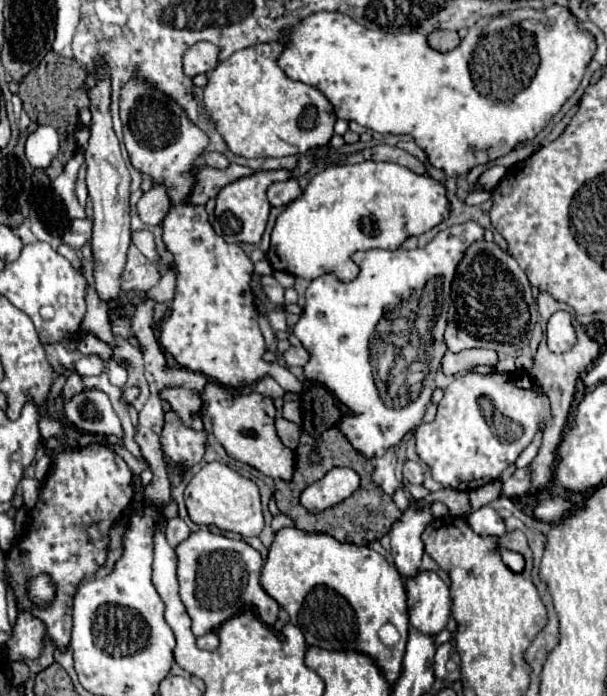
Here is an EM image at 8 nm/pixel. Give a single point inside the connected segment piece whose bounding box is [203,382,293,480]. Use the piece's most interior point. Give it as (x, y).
(243, 423)

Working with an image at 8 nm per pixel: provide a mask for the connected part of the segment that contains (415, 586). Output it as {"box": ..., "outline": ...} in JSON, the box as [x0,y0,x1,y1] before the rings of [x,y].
{"box":[405,570,451,634],"outline":[[[419,570],[413,580],[405,580],[407,612],[411,626],[425,634],[437,634],[445,628],[451,612],[449,586],[437,572]]]}

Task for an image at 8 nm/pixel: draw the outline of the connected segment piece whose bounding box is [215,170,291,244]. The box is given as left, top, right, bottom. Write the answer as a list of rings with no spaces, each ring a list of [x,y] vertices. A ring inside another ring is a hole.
[[[273,170],[273,172],[255,172],[253,176],[245,176],[239,178],[231,184],[227,184],[225,188],[221,188],[221,192],[217,194],[217,206],[215,206],[215,222],[221,230],[221,238],[225,242],[247,242],[247,244],[259,244],[261,236],[265,232],[265,224],[269,218],[269,210],[271,204],[267,200],[267,186],[279,180],[287,180],[291,178],[289,170]]]

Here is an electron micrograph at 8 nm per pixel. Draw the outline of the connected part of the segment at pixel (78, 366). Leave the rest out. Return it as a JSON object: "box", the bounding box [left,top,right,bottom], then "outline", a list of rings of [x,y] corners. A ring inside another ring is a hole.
{"box":[75,354,105,376],"outline":[[[89,354],[89,356],[83,356],[75,362],[75,370],[77,374],[81,376],[95,376],[95,374],[101,374],[105,370],[105,360],[97,354]]]}

